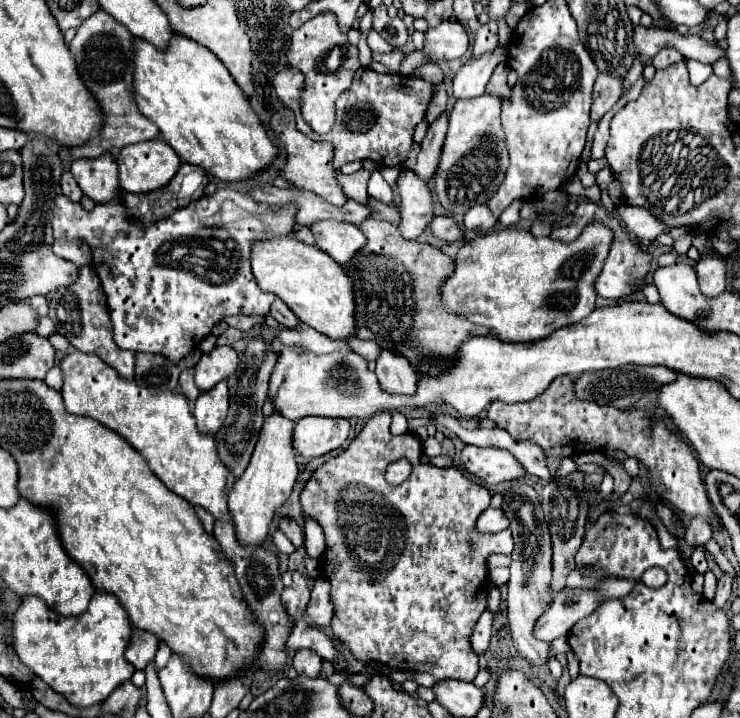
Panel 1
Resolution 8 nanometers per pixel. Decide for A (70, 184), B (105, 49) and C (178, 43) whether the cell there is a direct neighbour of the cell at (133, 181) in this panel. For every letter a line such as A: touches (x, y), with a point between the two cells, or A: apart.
A: apart
B: touches (135, 142)
C: touches (172, 148)

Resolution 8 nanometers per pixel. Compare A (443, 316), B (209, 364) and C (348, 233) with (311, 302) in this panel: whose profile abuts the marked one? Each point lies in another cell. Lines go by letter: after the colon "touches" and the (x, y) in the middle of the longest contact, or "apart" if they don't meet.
A: touches (354, 299)
B: apart
C: touches (329, 256)

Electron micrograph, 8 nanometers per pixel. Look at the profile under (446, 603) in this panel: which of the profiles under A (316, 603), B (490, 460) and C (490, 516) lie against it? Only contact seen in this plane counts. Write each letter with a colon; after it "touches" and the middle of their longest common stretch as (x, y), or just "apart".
A: touches (330, 597)
B: touches (486, 485)
C: touches (487, 531)

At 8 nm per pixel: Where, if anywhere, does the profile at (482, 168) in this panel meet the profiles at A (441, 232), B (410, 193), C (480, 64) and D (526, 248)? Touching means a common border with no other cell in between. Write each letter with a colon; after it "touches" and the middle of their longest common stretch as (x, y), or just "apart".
A: touches (448, 214)
B: touches (433, 195)
C: touches (470, 98)
D: apart

